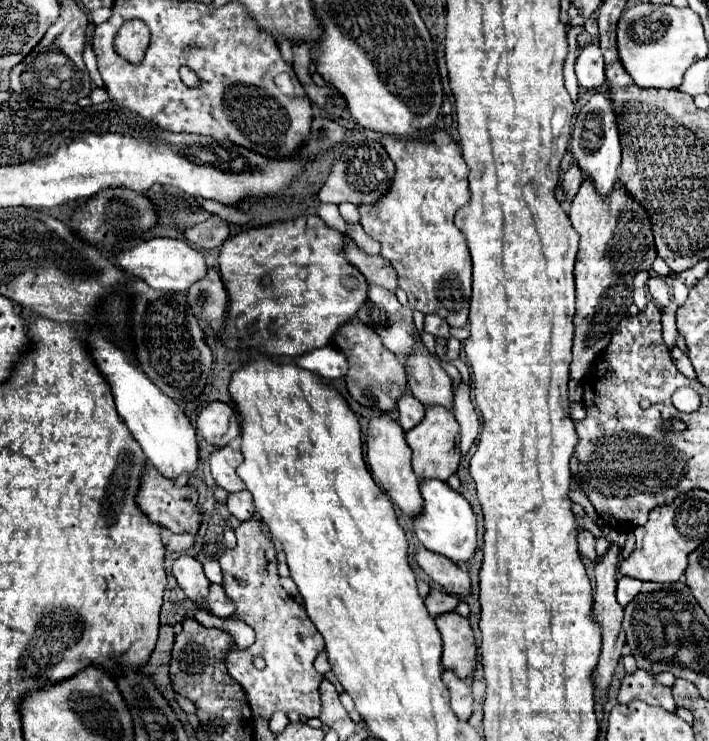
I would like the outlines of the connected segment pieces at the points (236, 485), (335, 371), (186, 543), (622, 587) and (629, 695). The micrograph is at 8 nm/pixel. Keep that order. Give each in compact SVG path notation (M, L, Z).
M232 446L218 448L210 456L210 468L216 484L228 492L240 492L244 490L244 482L236 476L236 468L242 462L240 450L234 450Z
M324 346L318 350L312 350L308 354L302 354L296 364L304 370L312 370L314 374L320 374L322 378L334 380L342 378L348 372L348 360L344 352L336 350L334 346Z
M188 532L170 534L166 548L170 552L186 552L186 550L190 550L194 546L194 542L196 542L196 536L194 534L188 534Z
M620 576L618 578L618 602L622 606L626 606L638 592L640 592L642 582L636 578L628 578L628 576Z
M636 670L634 674L624 676L620 692L618 692L618 702L646 702L652 706L662 706L668 712L676 712L676 704L672 700L670 688L658 684L652 674L644 672L644 670Z

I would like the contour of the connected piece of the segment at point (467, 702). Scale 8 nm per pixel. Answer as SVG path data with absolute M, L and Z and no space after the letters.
M444 670L442 672L442 682L446 684L450 692L450 706L456 712L458 720L468 720L472 714L472 694L470 694L470 684L462 682L454 672Z

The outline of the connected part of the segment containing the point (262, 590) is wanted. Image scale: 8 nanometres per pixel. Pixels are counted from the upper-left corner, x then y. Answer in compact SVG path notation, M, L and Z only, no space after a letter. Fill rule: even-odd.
M258 514L240 522L240 526L234 528L234 534L238 538L238 546L222 552L218 558L224 574L222 588L236 604L236 612L232 616L246 622L256 632L256 642L246 650L240 650L236 642L232 642L226 654L228 674L244 686L254 716L270 720L274 712L298 712L306 718L316 718L320 714L318 688L322 674L316 672L314 658L324 652L324 640L308 620L302 604L282 588L280 574L276 570L276 548L272 538L262 530ZM256 656L266 660L264 670L254 666Z

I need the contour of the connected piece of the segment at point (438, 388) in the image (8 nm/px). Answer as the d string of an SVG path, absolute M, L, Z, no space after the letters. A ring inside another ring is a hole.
M420 348L420 352L416 352L416 356L412 356L404 368L410 392L424 406L442 406L446 410L452 410L452 380L436 356L426 348Z

